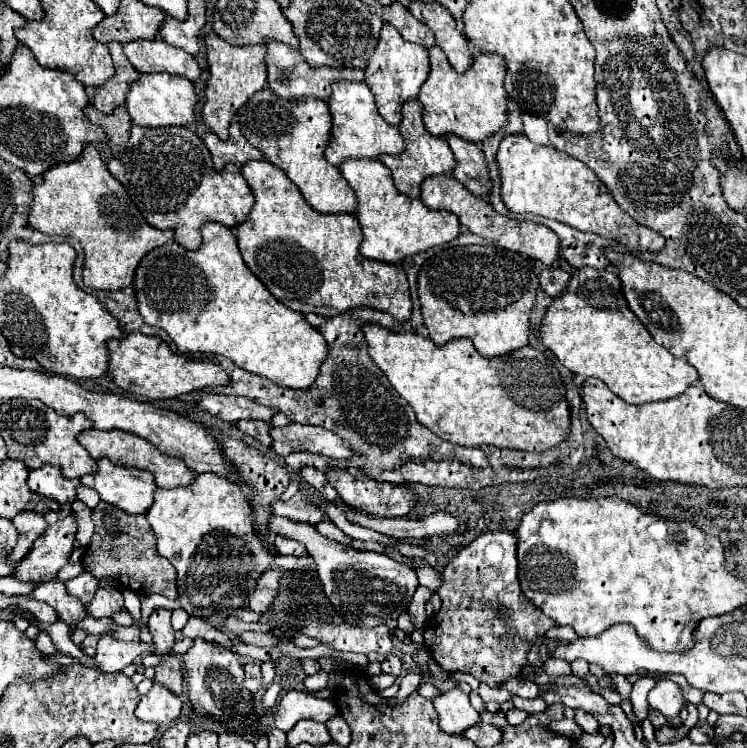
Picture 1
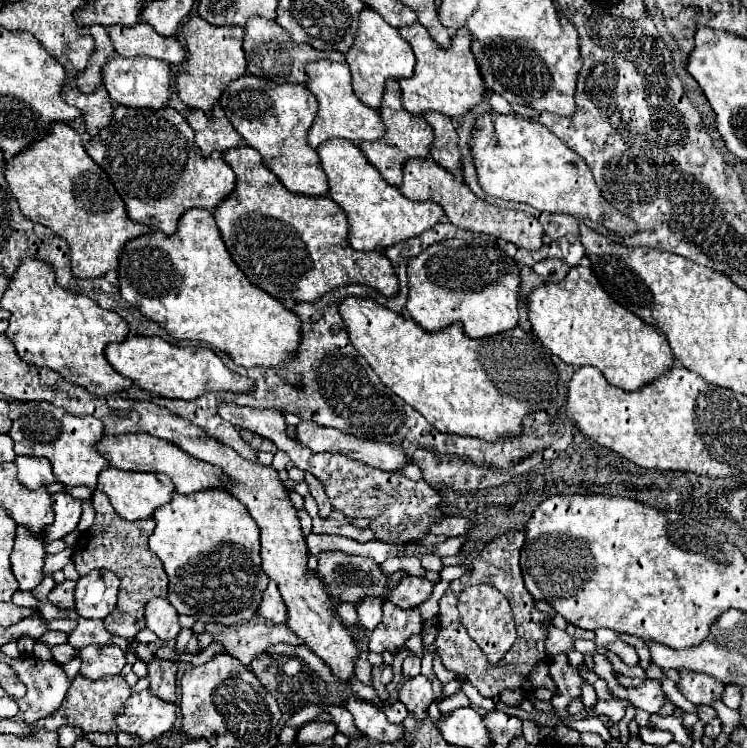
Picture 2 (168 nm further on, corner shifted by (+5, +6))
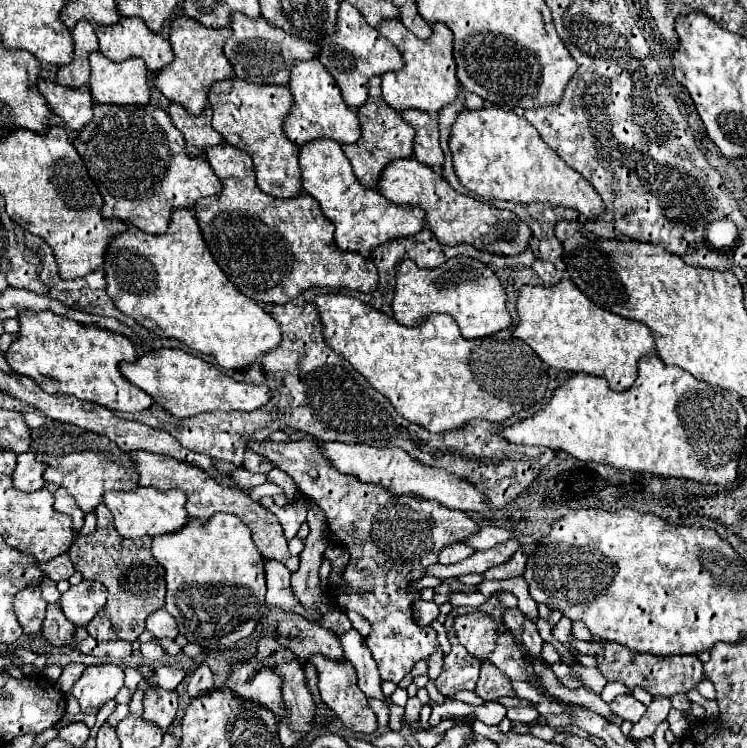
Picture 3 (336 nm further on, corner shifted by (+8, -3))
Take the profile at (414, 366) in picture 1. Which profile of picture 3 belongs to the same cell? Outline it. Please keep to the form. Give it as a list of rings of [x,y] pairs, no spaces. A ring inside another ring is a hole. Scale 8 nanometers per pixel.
[[[320,295],[320,297],[316,297],[316,307],[318,307],[320,317],[322,317],[322,323],[324,323],[326,343],[328,343],[338,355],[342,355],[344,359],[348,359],[348,361],[352,363],[352,367],[354,367],[360,375],[364,375],[364,377],[368,379],[368,383],[370,383],[376,391],[380,391],[380,393],[394,405],[394,409],[396,409],[404,419],[422,425],[422,427],[428,429],[430,433],[456,431],[456,429],[460,429],[460,427],[466,427],[466,423],[472,421],[472,419],[486,419],[486,421],[492,421],[492,423],[504,423],[504,421],[510,419],[514,413],[524,411],[524,409],[530,409],[530,407],[534,407],[538,401],[544,399],[546,385],[548,385],[548,373],[546,373],[546,369],[544,369],[544,363],[542,363],[542,359],[540,359],[524,341],[520,341],[520,339],[516,339],[516,337],[512,335],[512,329],[504,329],[504,331],[500,331],[500,333],[496,333],[496,335],[490,335],[490,337],[484,337],[484,339],[472,339],[472,341],[468,341],[468,339],[464,339],[464,337],[460,335],[460,329],[458,329],[456,321],[454,321],[452,317],[448,317],[448,315],[430,315],[420,327],[404,327],[404,325],[400,325],[394,317],[388,317],[386,313],[376,311],[376,309],[372,309],[370,305],[364,305],[362,301],[358,301],[358,299],[354,299],[354,297],[348,297],[348,295]]]

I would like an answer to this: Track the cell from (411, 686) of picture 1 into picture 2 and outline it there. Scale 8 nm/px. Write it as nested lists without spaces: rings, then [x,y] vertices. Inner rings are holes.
[[[419,674],[411,680],[403,680],[401,690],[399,690],[399,700],[405,704],[405,708],[415,718],[427,718],[425,714],[433,702],[431,682],[423,674]]]

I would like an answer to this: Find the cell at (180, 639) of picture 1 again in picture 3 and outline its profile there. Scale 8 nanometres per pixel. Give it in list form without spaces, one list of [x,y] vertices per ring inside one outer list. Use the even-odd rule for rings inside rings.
[[[206,665],[196,667],[194,673],[190,675],[190,681],[188,681],[188,693],[190,693],[190,697],[196,697],[204,689],[212,689],[212,687],[214,687],[214,673]]]

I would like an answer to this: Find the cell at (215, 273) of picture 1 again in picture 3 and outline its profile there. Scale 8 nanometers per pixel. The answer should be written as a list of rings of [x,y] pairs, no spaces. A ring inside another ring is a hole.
[[[176,209],[164,235],[148,235],[134,227],[116,235],[116,239],[112,239],[108,245],[104,271],[108,283],[106,293],[124,315],[136,319],[136,323],[158,337],[178,339],[190,349],[212,355],[224,369],[246,369],[260,355],[266,355],[272,351],[272,347],[280,345],[280,325],[276,325],[276,321],[270,319],[270,313],[266,313],[256,301],[236,291],[224,271],[220,271],[218,263],[208,251],[208,245],[204,243],[204,237],[200,235],[200,225],[196,223],[196,217],[190,209]]]

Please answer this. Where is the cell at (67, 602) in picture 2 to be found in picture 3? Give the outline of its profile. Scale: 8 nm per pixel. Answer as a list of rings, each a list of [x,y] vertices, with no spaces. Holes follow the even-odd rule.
[[[50,603],[46,607],[46,619],[42,623],[42,633],[52,645],[66,647],[72,641],[74,629],[76,627],[64,617],[64,611],[60,611],[60,603]]]

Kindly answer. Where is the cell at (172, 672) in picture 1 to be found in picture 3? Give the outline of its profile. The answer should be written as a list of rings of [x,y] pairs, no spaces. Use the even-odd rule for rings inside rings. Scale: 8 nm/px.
[[[138,667],[138,671],[142,673],[142,677],[144,677],[146,683],[148,683],[146,697],[144,697],[144,713],[142,713],[142,717],[144,717],[146,721],[156,723],[158,727],[162,727],[162,729],[166,731],[168,725],[170,725],[170,723],[174,721],[174,717],[176,717],[178,693],[160,687],[160,685],[154,681],[154,669],[150,669],[150,667]]]

